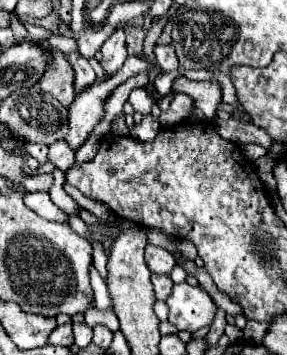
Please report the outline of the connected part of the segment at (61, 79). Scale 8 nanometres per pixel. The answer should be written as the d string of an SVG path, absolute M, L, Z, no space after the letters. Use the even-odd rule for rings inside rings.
M52 51L52 59L48 63L48 69L44 71L44 77L40 79L40 87L48 93L52 93L64 107L70 107L74 101L74 71L70 63L66 61L66 55L60 51Z

